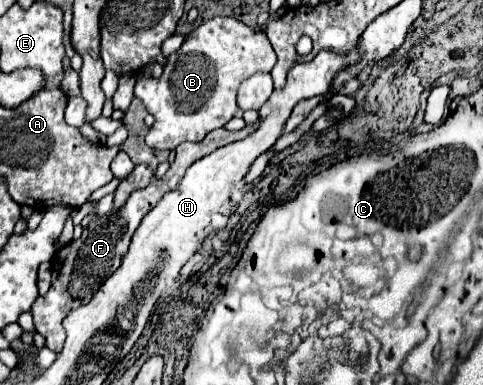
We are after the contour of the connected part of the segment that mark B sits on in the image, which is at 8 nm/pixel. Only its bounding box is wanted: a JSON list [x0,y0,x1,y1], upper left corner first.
[135,18,275,150]

